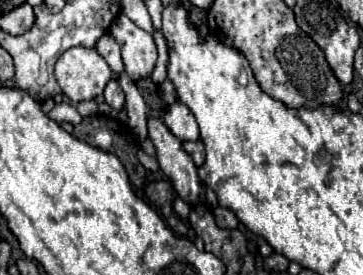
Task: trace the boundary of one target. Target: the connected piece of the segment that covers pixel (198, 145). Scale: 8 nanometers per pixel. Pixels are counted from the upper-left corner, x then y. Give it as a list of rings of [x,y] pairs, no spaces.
[[[197,140],[197,142],[183,142],[183,150],[193,158],[193,162],[197,166],[203,164],[203,160],[205,160],[205,148],[203,148],[201,140]]]

